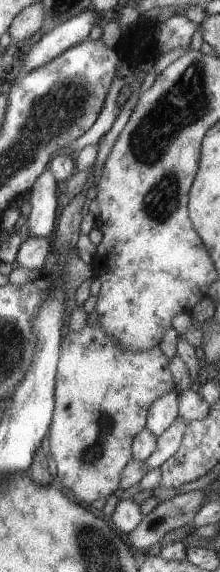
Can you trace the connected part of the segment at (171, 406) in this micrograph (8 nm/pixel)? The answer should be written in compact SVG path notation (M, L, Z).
M170 390L170 393L164 394L150 406L146 428L152 436L158 438L178 418L178 396L177 391Z

